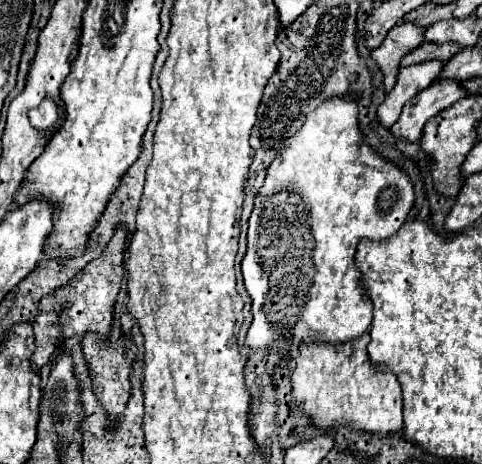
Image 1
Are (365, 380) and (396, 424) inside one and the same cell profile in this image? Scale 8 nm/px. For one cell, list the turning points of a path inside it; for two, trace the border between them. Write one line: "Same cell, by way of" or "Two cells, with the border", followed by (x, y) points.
Same cell, by way of (388, 396)

